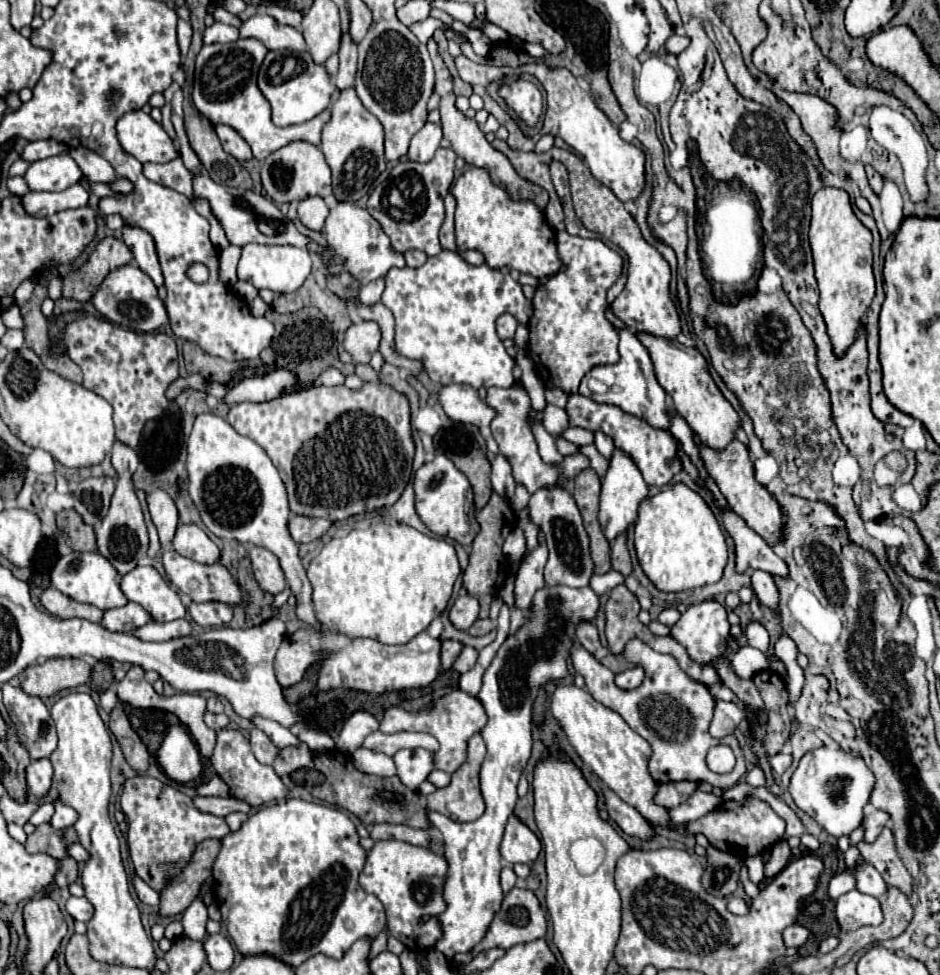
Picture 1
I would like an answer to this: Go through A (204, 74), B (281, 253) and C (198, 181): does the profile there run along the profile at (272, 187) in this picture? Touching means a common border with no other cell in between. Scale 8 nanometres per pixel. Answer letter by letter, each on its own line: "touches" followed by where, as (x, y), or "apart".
A: touches (288, 144)
B: apart
C: touches (271, 199)

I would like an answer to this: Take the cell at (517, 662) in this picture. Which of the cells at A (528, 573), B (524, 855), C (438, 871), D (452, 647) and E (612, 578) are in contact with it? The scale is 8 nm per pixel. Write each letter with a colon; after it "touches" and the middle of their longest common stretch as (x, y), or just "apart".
A: touches (533, 597)
B: touches (502, 838)
C: touches (442, 899)
D: apart
E: touches (593, 590)

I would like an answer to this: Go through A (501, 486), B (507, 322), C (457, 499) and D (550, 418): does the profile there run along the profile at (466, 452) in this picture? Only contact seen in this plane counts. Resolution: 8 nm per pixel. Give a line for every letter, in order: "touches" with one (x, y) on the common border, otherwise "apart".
A: touches (490, 476)
B: apart
C: touches (458, 469)
D: apart

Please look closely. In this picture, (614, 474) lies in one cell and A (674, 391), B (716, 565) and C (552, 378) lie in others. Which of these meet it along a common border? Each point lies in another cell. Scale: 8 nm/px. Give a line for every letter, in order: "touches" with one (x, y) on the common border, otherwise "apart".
A: apart
B: touches (637, 508)
C: apart

